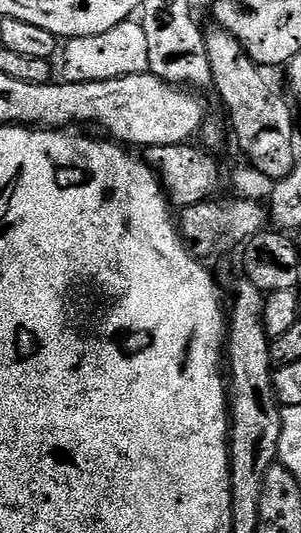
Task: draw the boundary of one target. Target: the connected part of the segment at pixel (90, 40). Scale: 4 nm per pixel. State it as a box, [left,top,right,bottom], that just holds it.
[62,20,149,82]

